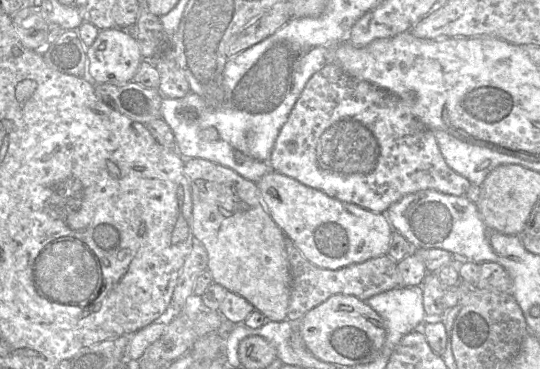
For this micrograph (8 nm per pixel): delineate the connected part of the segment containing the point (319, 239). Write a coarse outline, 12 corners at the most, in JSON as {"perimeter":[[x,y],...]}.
{"perimeter":[[271,169],[273,221],[317,267],[386,255],[385,213]]}

